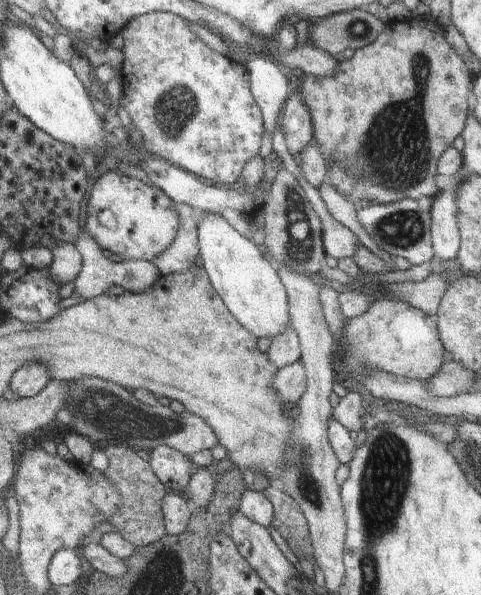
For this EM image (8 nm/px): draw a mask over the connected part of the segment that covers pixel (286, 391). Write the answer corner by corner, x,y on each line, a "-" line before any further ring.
300,360
285,368
281,368
275,376
274,386
283,404
291,402
297,405
305,391
307,391
307,373
302,361

